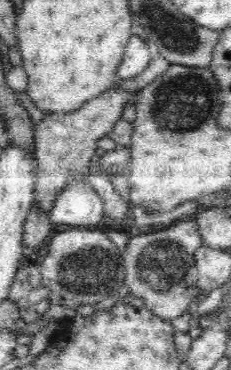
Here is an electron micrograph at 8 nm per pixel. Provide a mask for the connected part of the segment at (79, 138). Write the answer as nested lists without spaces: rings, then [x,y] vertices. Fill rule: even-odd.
[[[112,87],[86,102],[81,109],[74,110],[66,116],[45,113],[41,122],[35,122],[33,139],[35,139],[34,172],[36,179],[34,180],[31,208],[37,207],[45,211],[47,217],[50,218],[50,210],[54,205],[56,195],[64,189],[64,185],[70,179],[85,179],[84,174],[88,173],[91,161],[95,157],[95,150],[98,147],[97,140],[108,136],[110,130],[122,120],[121,114],[127,108],[127,104],[134,102],[137,105],[139,97],[141,97],[141,90],[128,92]]]

